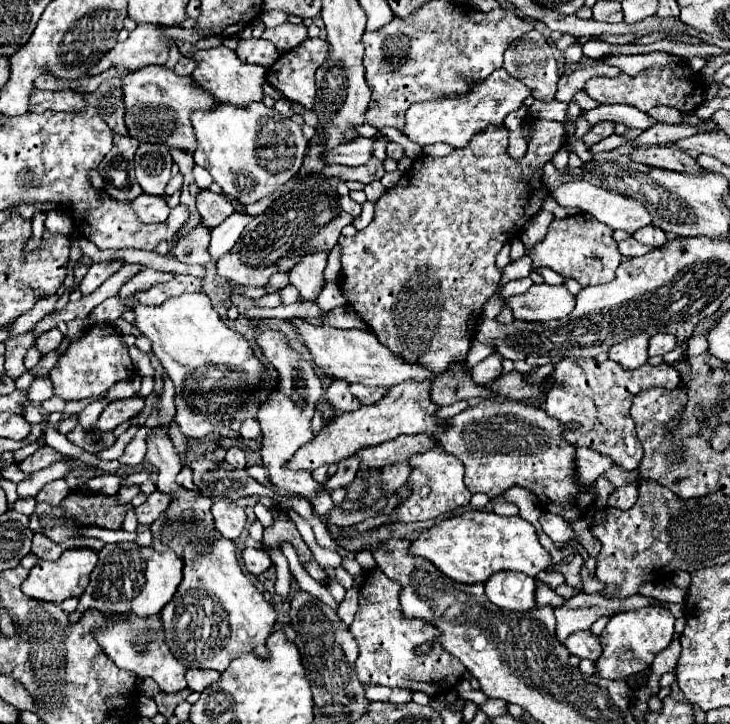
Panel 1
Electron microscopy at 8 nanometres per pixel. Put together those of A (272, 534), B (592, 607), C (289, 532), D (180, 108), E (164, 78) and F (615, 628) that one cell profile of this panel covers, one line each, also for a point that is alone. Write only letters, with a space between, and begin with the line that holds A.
A C
B
D E
F

